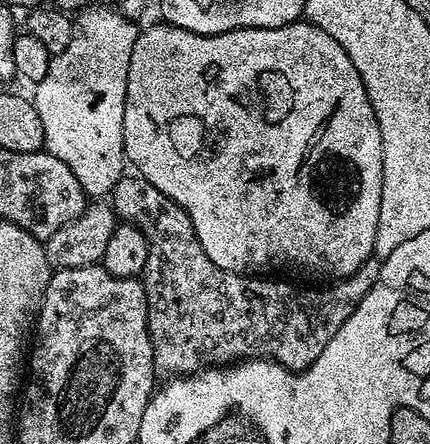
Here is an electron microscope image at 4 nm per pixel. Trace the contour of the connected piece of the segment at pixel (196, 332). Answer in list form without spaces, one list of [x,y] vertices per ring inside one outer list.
[[[135,173],[121,175],[116,182],[116,188],[110,193],[110,202],[113,211],[116,212],[117,220],[132,223],[138,229],[142,229],[142,233],[148,242],[148,256],[146,257],[146,265],[142,276],[144,292],[146,293],[146,305],[148,306],[148,332],[154,349],[156,370],[163,374],[165,371],[168,377],[191,377],[205,369],[224,369],[245,359],[271,359],[274,363],[281,363],[288,371],[304,371],[310,365],[314,365],[314,361],[318,361],[318,357],[322,353],[322,349],[326,349],[330,337],[334,337],[334,333],[338,333],[338,329],[342,329],[342,325],[346,325],[346,317],[350,317],[354,313],[354,309],[358,309],[362,297],[366,297],[366,293],[370,293],[374,281],[378,281],[381,260],[373,257],[367,259],[350,277],[325,286],[328,287],[325,291],[299,291],[298,288],[284,283],[280,287],[279,295],[276,292],[275,285],[268,283],[272,281],[267,278],[236,275],[233,271],[218,269],[218,265],[214,265],[214,261],[210,261],[210,257],[206,257],[206,249],[202,249],[202,245],[194,233],[194,225],[190,221],[186,209],[182,209],[174,201],[170,201],[170,197],[166,197],[166,193],[154,189],[154,185],[150,185],[150,181],[146,181],[140,175]]]

